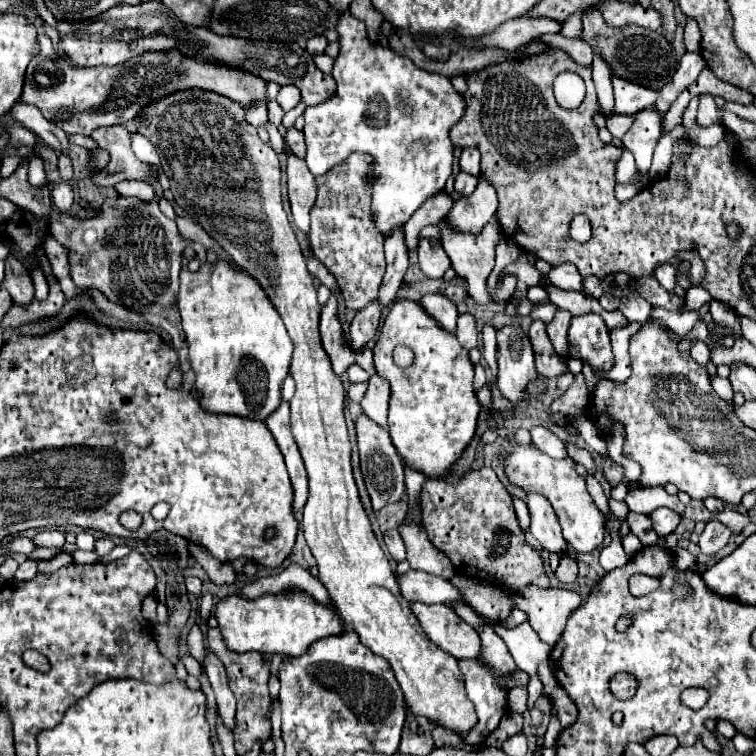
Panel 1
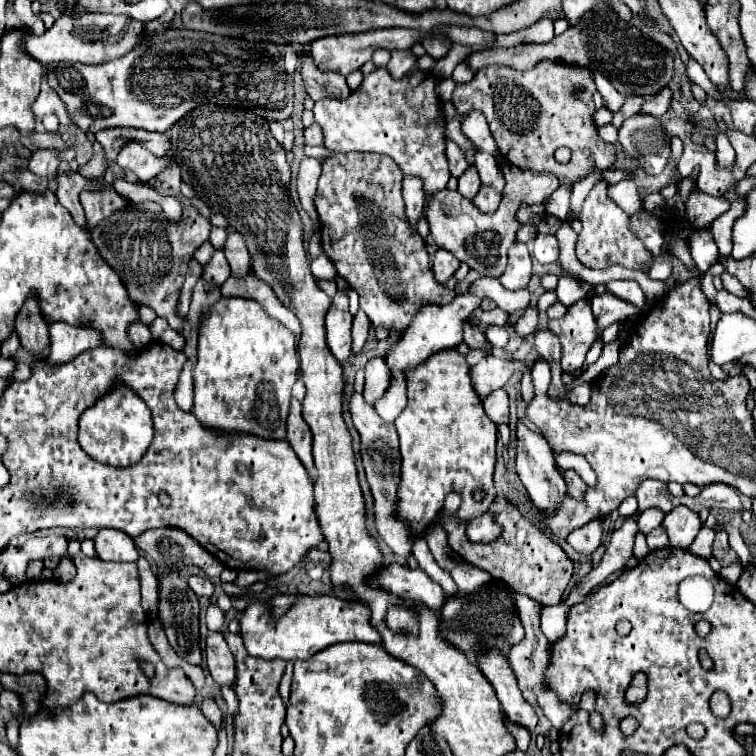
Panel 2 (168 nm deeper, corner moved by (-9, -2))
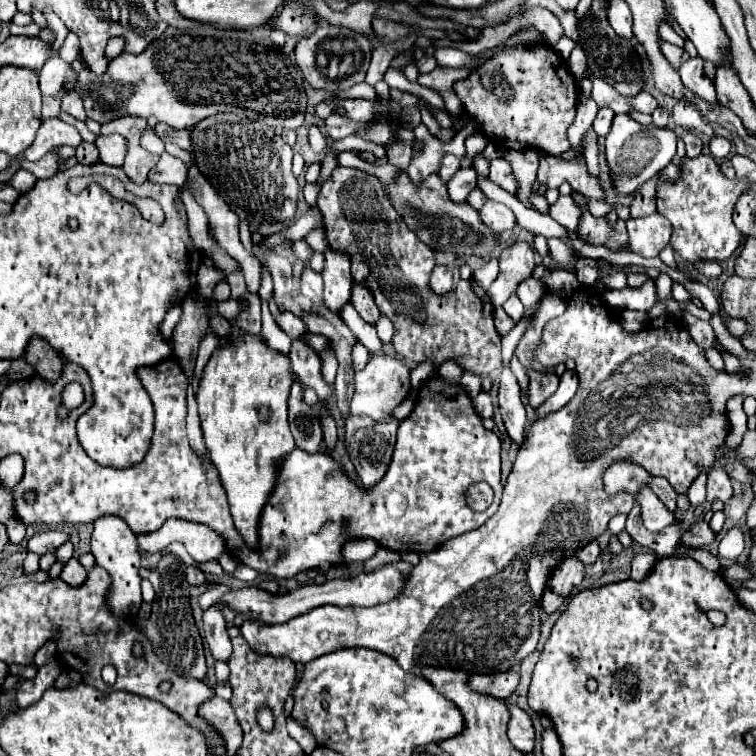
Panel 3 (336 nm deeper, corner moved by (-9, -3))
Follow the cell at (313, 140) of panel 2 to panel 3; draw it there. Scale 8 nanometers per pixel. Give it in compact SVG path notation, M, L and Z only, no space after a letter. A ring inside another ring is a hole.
M330 115L324 121L324 131L330 139L342 139L350 135L350 123L352 119L338 119L338 115Z

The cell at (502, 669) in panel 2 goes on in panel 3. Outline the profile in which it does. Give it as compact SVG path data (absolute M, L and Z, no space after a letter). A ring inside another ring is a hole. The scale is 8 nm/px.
M508 705L508 711L510 711L508 737L512 745L522 753L530 753L534 749L534 725L530 715L518 705Z

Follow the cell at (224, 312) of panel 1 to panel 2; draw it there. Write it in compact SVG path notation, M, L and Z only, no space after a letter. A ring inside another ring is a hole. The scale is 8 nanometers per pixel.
M222 298L218 300L210 312L204 316L202 326L200 326L200 340L198 340L198 360L194 366L194 416L202 422L202 426L218 432L244 432L244 434L254 434L258 438L268 438L268 440L284 440L286 438L286 416L288 416L288 406L290 406L290 392L294 382L298 380L298 356L294 350L294 334L284 328L280 322L272 320L258 302L252 300L242 300L242 298Z

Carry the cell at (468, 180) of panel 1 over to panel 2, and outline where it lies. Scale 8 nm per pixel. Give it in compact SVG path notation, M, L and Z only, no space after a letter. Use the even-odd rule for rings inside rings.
M470 166L470 168L458 178L458 192L460 192L464 198L468 198L468 200L472 200L472 198L478 194L480 186L482 186L482 182L480 182L478 170L474 170L474 166Z

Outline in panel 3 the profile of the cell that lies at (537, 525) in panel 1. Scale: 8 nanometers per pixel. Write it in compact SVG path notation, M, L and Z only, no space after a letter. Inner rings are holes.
M504 357L504 369L502 369L500 387L498 387L498 407L502 413L504 425L508 429L508 435L512 437L514 443L518 443L522 447L526 441L526 429L524 429L526 411L522 405L520 385L508 367L508 361L510 361L510 357Z

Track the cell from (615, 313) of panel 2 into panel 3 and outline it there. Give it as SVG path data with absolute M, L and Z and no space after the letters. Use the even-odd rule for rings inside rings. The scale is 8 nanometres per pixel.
M648 279L642 287L638 289L620 289L620 291L606 291L604 293L604 303L610 311L616 309L634 309L634 311L650 311L654 303L658 301L656 297L656 283Z

